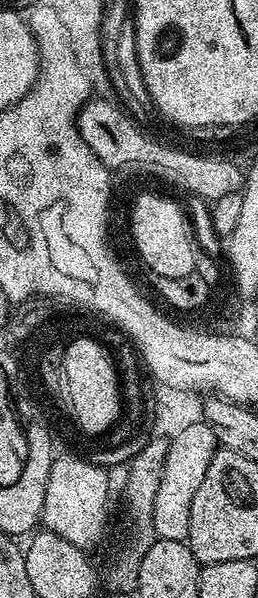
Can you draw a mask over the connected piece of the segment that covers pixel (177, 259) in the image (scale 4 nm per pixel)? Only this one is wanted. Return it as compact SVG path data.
M141 193L133 201L131 218L134 220L134 233L137 233L137 245L145 253L154 268L163 275L177 279L195 273L194 252L198 247L197 236L193 233L193 223L189 214L177 201L165 201L161 193Z

